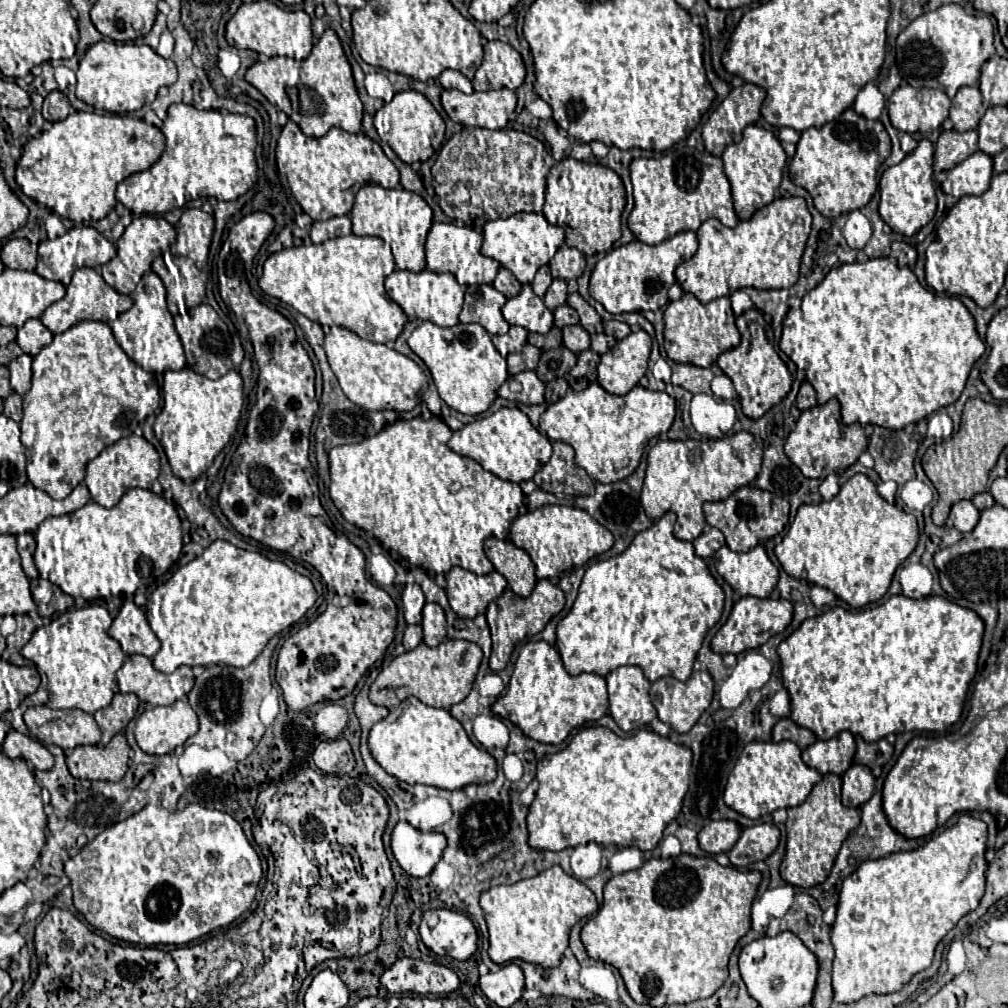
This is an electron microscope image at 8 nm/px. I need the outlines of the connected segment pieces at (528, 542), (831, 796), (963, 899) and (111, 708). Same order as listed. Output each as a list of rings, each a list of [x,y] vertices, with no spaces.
[[[543,506],[519,516],[511,526],[509,540],[531,556],[537,578],[561,578],[613,546],[613,536],[607,528],[603,528],[587,512],[571,506]]]
[[[825,774],[823,780],[813,786],[805,802],[795,808],[787,808],[787,816],[787,850],[779,868],[781,878],[799,888],[821,884],[827,878],[843,840],[859,824],[857,810],[841,804],[841,778],[835,774]]]
[[[959,816],[959,822],[941,832],[939,836],[931,838],[925,846],[913,850],[913,852],[895,852],[889,854],[887,858],[879,858],[879,860],[867,860],[863,862],[851,876],[845,878],[843,888],[839,892],[839,902],[837,902],[837,918],[831,926],[831,942],[835,948],[835,960],[833,960],[833,1000],[841,1002],[841,1004],[853,1004],[865,996],[877,994],[891,994],[891,992],[899,992],[899,988],[903,988],[903,984],[907,984],[907,980],[911,980],[911,976],[915,976],[917,972],[925,970],[931,966],[933,962],[933,952],[937,948],[937,944],[945,938],[945,934],[967,914],[973,912],[979,906],[979,900],[983,898],[985,892],[985,870],[987,870],[987,862],[985,862],[985,840],[987,840],[987,826],[981,820],[969,818],[969,816]]]
[[[115,694],[113,702],[103,708],[103,710],[97,710],[93,716],[103,732],[101,736],[101,746],[107,746],[109,740],[123,732],[129,724],[129,720],[135,716],[137,712],[137,706],[139,706],[139,698],[135,694]]]

